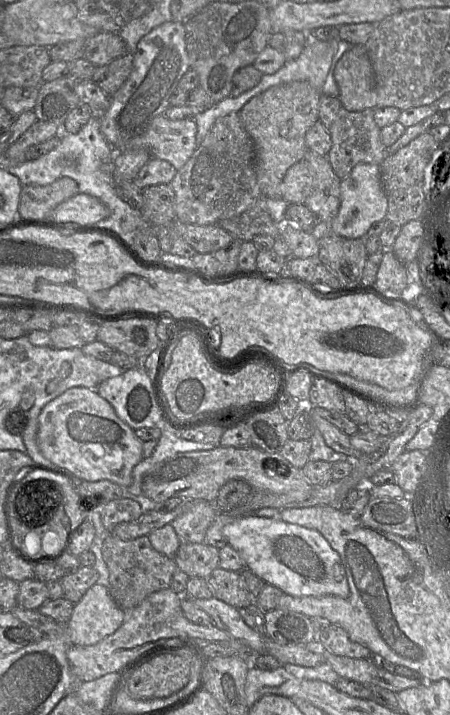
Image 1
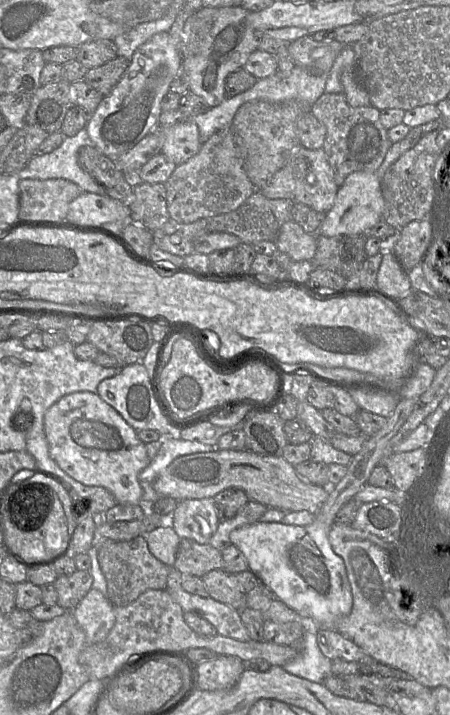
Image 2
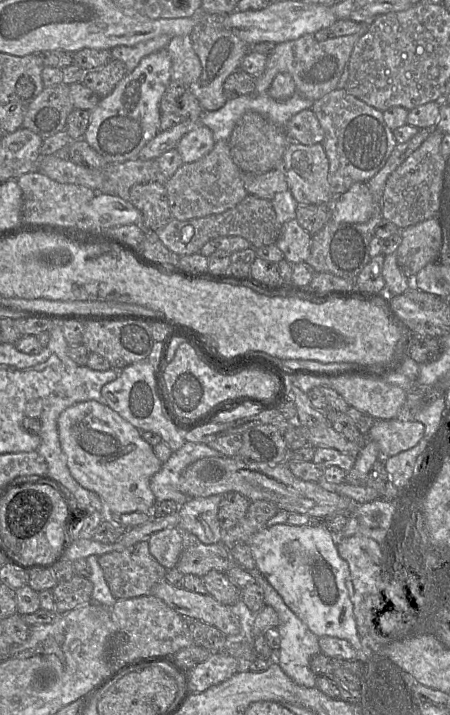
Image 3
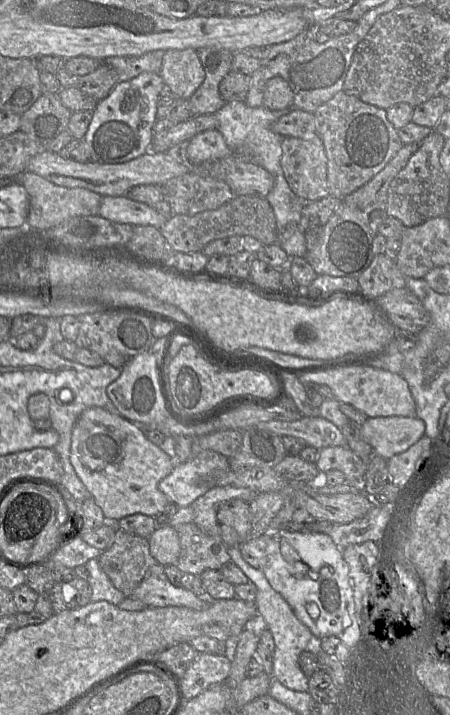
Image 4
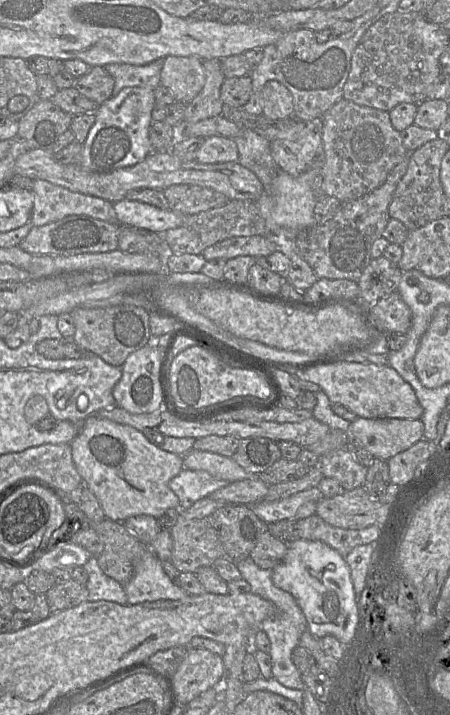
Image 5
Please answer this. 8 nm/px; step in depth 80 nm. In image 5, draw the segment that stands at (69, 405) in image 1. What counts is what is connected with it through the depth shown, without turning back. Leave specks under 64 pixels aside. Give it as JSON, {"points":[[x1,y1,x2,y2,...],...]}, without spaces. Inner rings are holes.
{"points":[[90,415,70,443,75,467,86,486,98,499,107,519,123,522,133,516,160,517,170,508,179,507,177,495,170,489,170,480,183,470,183,456,162,450,134,427]]}

